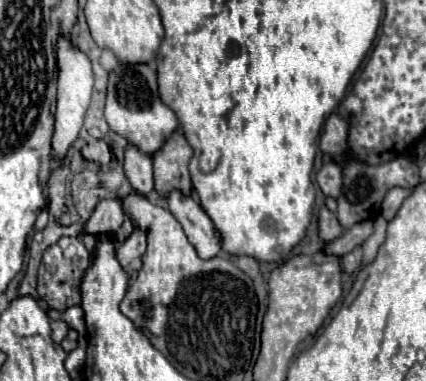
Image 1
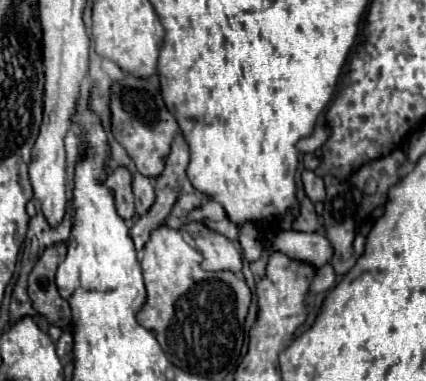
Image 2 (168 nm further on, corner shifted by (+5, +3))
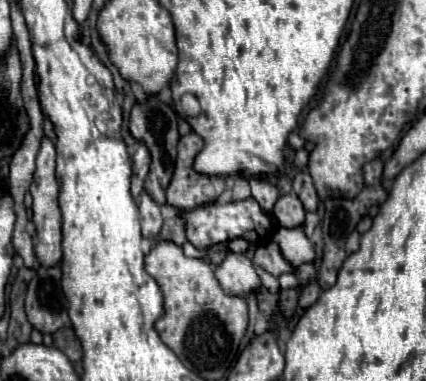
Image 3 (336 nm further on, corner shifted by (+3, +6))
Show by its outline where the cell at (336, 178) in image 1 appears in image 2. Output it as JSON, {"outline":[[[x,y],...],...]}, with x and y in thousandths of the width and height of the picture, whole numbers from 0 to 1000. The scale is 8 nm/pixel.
{"outline":[[[714,449],[714,454],[709,454],[709,480],[714,480],[718,512],[723,512],[732,528],[761,528],[765,496],[761,496],[756,465],[746,465],[737,449]]]}

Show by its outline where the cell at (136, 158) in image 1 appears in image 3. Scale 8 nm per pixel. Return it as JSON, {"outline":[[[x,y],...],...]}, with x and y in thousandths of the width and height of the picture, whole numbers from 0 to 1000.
{"outline":[[[338,504],[329,520],[329,593],[333,593],[333,614],[343,625],[366,625],[376,598],[380,598],[380,562],[376,562],[376,541]]]}

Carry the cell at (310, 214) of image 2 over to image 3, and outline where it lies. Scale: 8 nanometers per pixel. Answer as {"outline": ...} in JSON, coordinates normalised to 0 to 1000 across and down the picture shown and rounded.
{"outline":[[[671,509],[662,520],[648,525],[643,546],[638,546],[638,567],[653,588],[671,593],[671,598],[700,598],[714,588],[714,541],[700,525],[695,509]]]}

